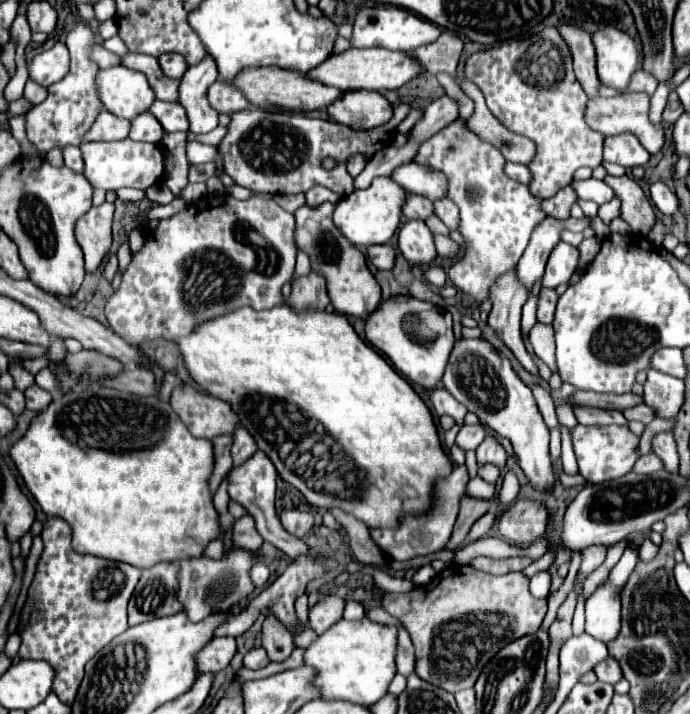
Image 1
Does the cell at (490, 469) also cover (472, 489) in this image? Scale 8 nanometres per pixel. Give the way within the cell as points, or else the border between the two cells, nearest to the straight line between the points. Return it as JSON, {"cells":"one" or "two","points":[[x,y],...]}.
{"cells":"two","points":[[478,475],[480,478],[485,480],[485,482],[489,482],[489,484],[498,486]]}

